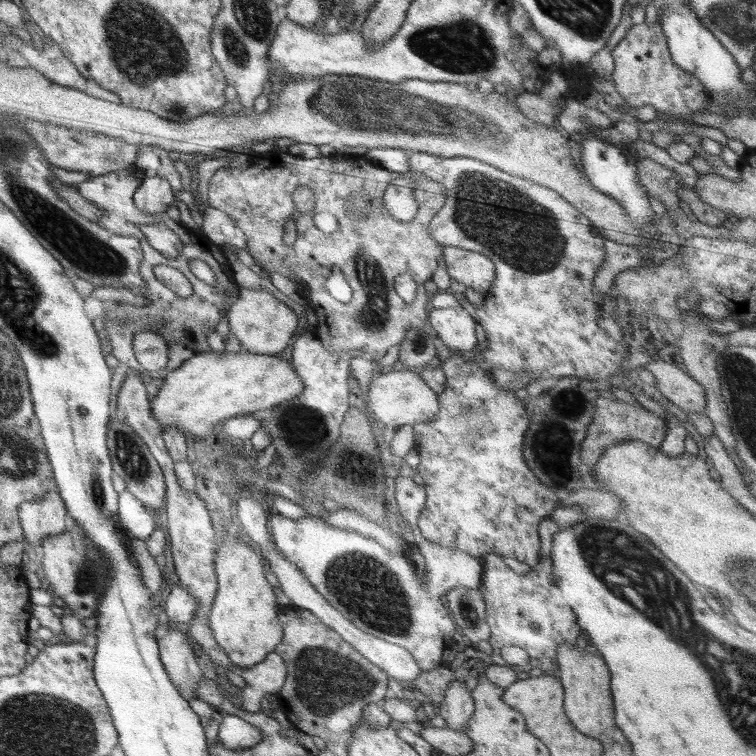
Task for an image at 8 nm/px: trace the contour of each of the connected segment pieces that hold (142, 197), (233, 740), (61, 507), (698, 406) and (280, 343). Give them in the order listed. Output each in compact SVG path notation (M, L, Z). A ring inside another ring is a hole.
M163 176L144 177L134 191L133 201L138 210L158 214L166 212L175 203L173 187Z
M237 714L226 716L220 724L219 730L218 741L226 749L248 749L262 742L260 729L256 729L242 718L238 718Z
M56 490L48 491L38 500L29 500L20 505L19 522L32 546L41 546L47 535L66 532L66 507Z
M660 357L654 362L646 360L644 368L654 375L658 392L670 402L686 412L705 411L707 400L704 387L676 367L673 362L667 363Z
M239 288L237 300L228 311L228 325L229 332L240 340L241 348L262 355L281 353L300 333L298 316L284 302L264 290Z

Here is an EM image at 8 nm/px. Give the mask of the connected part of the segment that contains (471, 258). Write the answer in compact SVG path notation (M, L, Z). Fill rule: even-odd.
M444 246L444 260L448 275L456 282L482 293L493 287L496 268L480 252Z

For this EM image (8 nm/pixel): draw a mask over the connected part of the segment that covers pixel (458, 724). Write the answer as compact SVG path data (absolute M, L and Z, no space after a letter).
M456 679L452 681L440 705L440 716L446 721L446 727L454 732L464 733L464 725L468 725L474 709L471 690L464 682Z

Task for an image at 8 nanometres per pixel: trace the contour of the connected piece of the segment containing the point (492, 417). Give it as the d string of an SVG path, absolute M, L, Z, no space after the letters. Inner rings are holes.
M455 353L439 364L446 383L438 395L440 409L436 418L413 427L413 449L420 457L419 466L413 472L427 494L417 526L427 541L464 551L480 564L486 555L496 552L535 567L542 556L538 526L558 508L558 496L542 486L522 460L522 440L529 422L525 403L512 391L500 389L492 381L492 372L481 369L474 359L463 361L460 355Z

